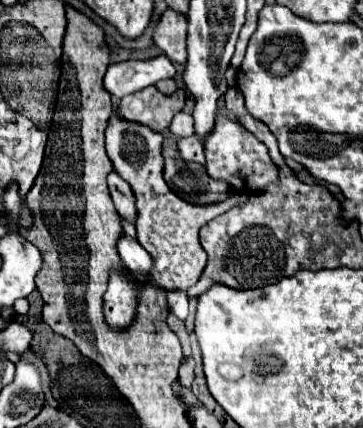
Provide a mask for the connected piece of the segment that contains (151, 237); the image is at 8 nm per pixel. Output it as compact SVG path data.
M111 113L111 121L105 129L105 145L115 171L131 185L137 199L137 237L143 249L147 249L155 261L155 267L147 279L163 285L167 291L189 289L199 281L207 263L207 253L199 243L199 229L213 217L247 203L249 195L231 193L227 201L217 201L215 205L191 205L189 201L183 201L163 179L163 135L147 129L145 125L119 121L119 113Z

